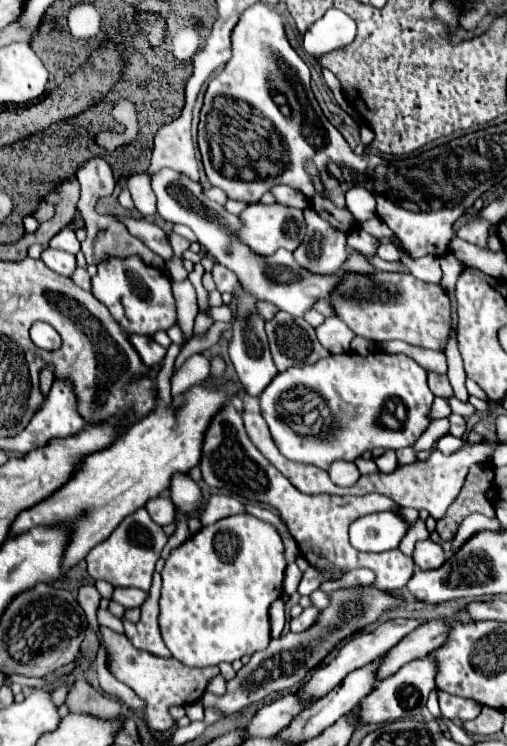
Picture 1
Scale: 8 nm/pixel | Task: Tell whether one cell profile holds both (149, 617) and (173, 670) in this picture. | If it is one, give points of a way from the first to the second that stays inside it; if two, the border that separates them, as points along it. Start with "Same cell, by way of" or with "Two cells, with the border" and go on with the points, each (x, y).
Two cells, with the border (123, 633), (130, 640), (130, 643), (132, 643), (132, 645), (136, 647), (136, 649), (147, 651), (152, 655), (156, 655), (156, 657), (172, 657)

